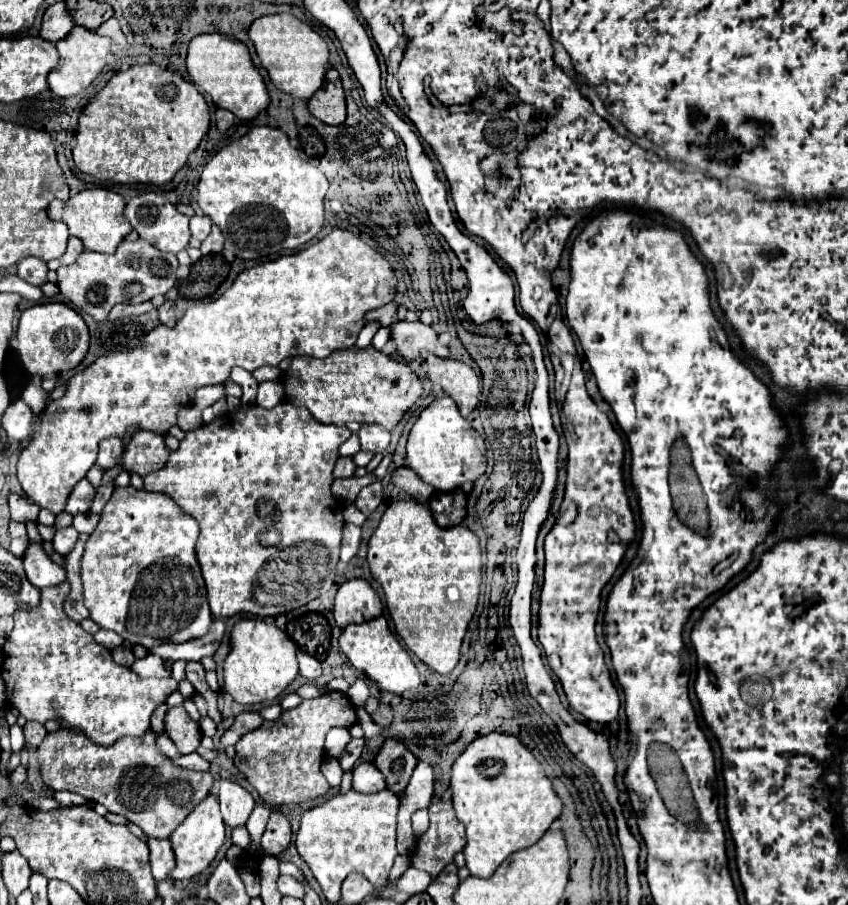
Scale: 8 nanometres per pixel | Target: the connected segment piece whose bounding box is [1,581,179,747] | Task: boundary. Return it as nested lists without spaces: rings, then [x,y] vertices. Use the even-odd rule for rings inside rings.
[[[67,581],[41,589],[37,611],[17,611],[13,615],[15,627],[3,645],[1,667],[7,699],[29,721],[45,723],[45,719],[59,719],[63,729],[79,729],[103,747],[111,747],[125,735],[145,735],[155,707],[165,703],[179,689],[179,683],[173,677],[143,679],[131,669],[117,665],[111,653],[95,643],[91,633],[67,617],[63,611],[67,595]]]

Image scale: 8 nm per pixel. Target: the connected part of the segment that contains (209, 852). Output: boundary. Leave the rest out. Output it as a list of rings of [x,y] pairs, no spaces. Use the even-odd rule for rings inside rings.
[[[207,795],[201,805],[197,805],[185,819],[185,823],[181,823],[181,827],[177,827],[177,831],[173,831],[173,835],[169,837],[175,857],[177,857],[177,865],[173,869],[173,877],[175,881],[189,881],[195,875],[199,875],[201,871],[205,871],[211,861],[215,859],[217,851],[221,849],[223,841],[225,841],[225,823],[221,819],[221,811],[219,811],[219,803],[217,797]]]

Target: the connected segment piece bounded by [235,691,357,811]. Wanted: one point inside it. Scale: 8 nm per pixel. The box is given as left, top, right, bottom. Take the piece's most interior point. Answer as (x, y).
(282, 759)

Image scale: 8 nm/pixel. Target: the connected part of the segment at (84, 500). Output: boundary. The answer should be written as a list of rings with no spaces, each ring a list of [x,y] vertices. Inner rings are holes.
[[[81,479],[81,481],[75,485],[75,489],[71,491],[71,495],[69,495],[69,499],[67,499],[65,511],[71,513],[71,515],[87,513],[87,511],[91,509],[93,497],[95,497],[95,487],[93,487],[87,479]]]

